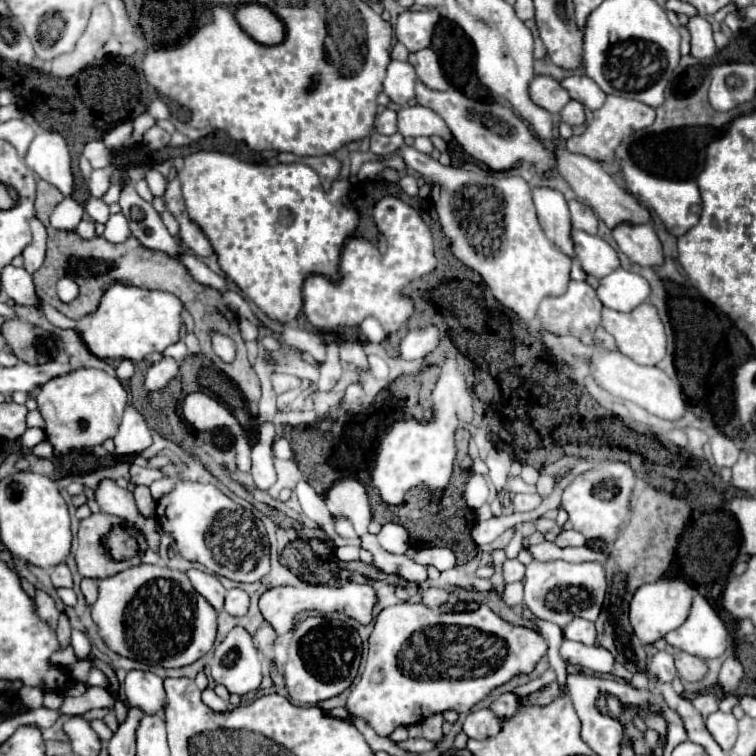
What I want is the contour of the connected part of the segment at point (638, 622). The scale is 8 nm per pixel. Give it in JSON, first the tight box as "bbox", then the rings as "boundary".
{"bbox":[630,580,694,644],"boundary":[[[658,580],[640,586],[630,602],[630,622],[634,634],[640,638],[642,644],[654,644],[656,640],[664,638],[670,630],[684,624],[692,606],[692,598],[694,590],[684,580]]]}

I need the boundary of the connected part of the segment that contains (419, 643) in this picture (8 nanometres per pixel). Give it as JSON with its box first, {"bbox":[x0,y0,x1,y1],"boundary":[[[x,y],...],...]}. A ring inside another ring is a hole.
{"bbox":[348,602,548,736],"boundary":[[[402,602],[402,604],[396,604],[396,606],[388,606],[384,608],[376,622],[374,622],[374,630],[370,634],[370,650],[368,650],[368,660],[366,660],[366,668],[360,676],[360,680],[354,684],[350,696],[348,696],[348,712],[350,714],[356,714],[360,718],[364,718],[374,730],[378,736],[390,736],[394,732],[394,728],[398,726],[412,726],[412,724],[418,724],[422,722],[424,718],[432,716],[432,714],[438,714],[438,712],[444,712],[444,710],[456,710],[456,712],[470,712],[472,706],[476,706],[482,698],[486,698],[494,688],[502,686],[504,682],[508,682],[512,676],[520,674],[520,672],[532,672],[536,662],[546,654],[548,650],[548,642],[546,638],[538,632],[538,630],[532,630],[532,628],[524,628],[524,626],[514,626],[506,620],[502,620],[498,614],[494,614],[488,606],[480,606],[478,610],[474,612],[450,612],[450,614],[444,614],[440,610],[432,610],[432,608],[426,608],[424,604],[410,604],[410,602]]]}

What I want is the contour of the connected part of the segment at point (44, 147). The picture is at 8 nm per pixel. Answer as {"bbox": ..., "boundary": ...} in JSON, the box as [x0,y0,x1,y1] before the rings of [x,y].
{"bbox":[24,132,74,196],"boundary":[[[40,132],[32,140],[24,162],[42,180],[56,186],[64,196],[72,194],[74,190],[72,154],[68,148],[68,140],[62,134]]]}

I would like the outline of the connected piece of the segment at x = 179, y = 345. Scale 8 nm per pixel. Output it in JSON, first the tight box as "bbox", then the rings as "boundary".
{"bbox":[164,328,188,362],"boundary":[[[182,328],[182,332],[180,332],[180,342],[176,342],[176,344],[170,346],[170,348],[166,348],[166,350],[164,350],[164,356],[170,356],[170,358],[174,358],[176,362],[182,362],[182,360],[188,356],[188,350],[186,350],[186,344],[184,344],[184,336],[186,336],[186,330]]]}

